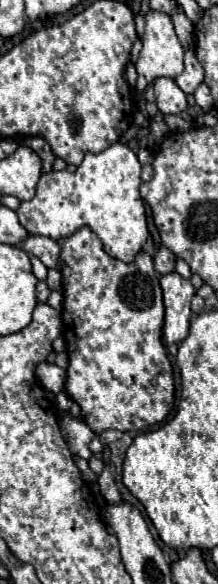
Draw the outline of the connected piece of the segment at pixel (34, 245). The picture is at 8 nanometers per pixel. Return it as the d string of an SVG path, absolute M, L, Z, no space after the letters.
M28 237L22 243L22 249L26 253L36 255L48 269L58 269L62 271L62 261L60 261L60 245L48 237Z

